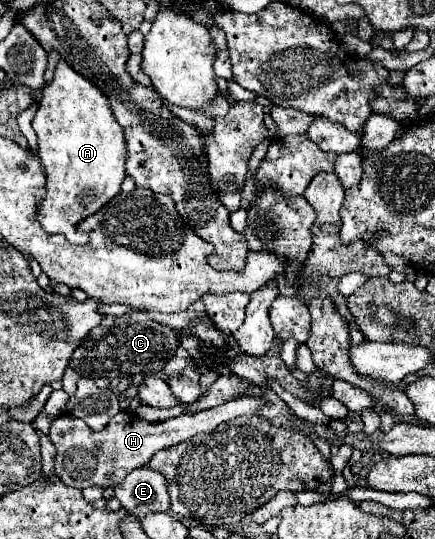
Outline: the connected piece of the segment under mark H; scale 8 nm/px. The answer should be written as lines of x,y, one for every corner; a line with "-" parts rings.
243,396
231,402
225,402
213,410
203,410
195,414
181,414
177,418
169,418
163,422
149,424
135,414
119,412
109,420
109,424
95,432
91,430
81,418
75,418
73,414
61,414
53,420
49,438
57,448
55,458
55,474
63,480
63,484
73,488
87,488
87,486
101,486
101,488
115,488
129,472
135,468
141,468
149,462
149,458
169,446
175,446
179,442
185,442
201,432
213,432
219,424
237,418
237,416
253,416
259,412
261,400
255,396

